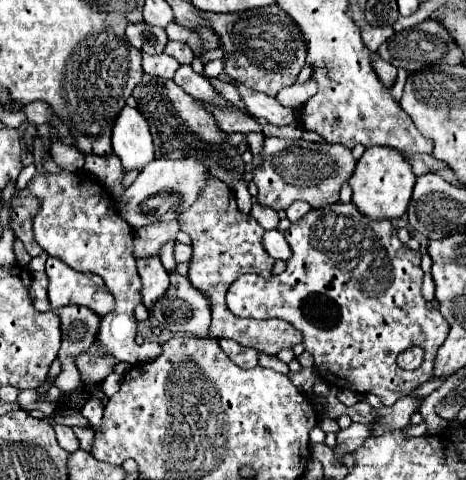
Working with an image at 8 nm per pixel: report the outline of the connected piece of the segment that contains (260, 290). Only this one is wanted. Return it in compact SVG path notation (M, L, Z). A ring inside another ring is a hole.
M335 203L323 209L311 209L303 219L291 223L283 235L293 251L287 261L287 271L269 279L257 275L239 277L227 291L231 313L253 319L285 319L303 333L303 347L313 355L315 369L323 381L337 389L373 393L381 397L383 405L393 405L399 397L411 395L421 383L433 377L437 349L449 333L449 323L437 309L427 309L427 301L421 295L421 253L399 241L397 229L389 219L373 221L359 213L353 203ZM409 347L421 347L425 351L423 365L415 371L399 369L395 363L397 355Z

